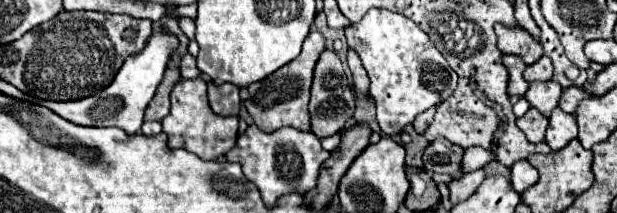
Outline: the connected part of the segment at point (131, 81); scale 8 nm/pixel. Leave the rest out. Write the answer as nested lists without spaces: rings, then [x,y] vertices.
[[[157,29],[151,35],[151,39],[147,41],[147,47],[141,53],[125,59],[123,67],[119,69],[119,73],[115,75],[113,83],[107,89],[103,89],[103,91],[99,91],[91,97],[85,97],[85,99],[45,101],[43,105],[47,109],[51,109],[53,113],[57,113],[59,117],[63,117],[63,119],[67,119],[75,125],[83,125],[83,127],[119,127],[125,133],[135,135],[135,133],[139,133],[139,129],[143,125],[143,113],[145,113],[151,97],[155,95],[157,85],[161,83],[165,65],[167,65],[171,53],[175,51],[175,47],[177,47],[177,37],[167,35],[161,29]]]

